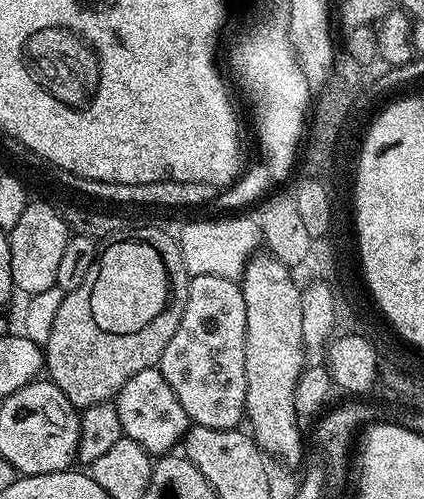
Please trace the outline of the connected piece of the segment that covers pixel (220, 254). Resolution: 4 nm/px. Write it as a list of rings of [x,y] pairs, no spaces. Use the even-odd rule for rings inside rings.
[[[225,215],[222,221],[193,221],[179,233],[179,244],[186,271],[192,276],[219,275],[237,281],[245,272],[245,264],[262,244],[260,228],[249,215]]]

